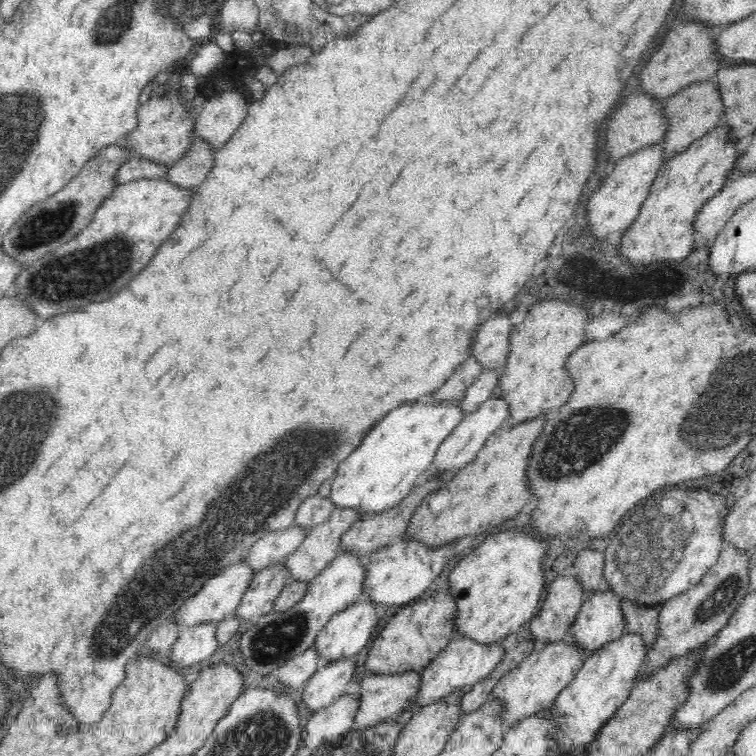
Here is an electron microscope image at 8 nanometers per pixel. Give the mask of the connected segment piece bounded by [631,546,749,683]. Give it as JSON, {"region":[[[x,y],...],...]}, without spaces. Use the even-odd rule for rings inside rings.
{"region":[[[723,546],[711,569],[688,592],[669,598],[658,610],[657,633],[650,650],[645,652],[645,662],[631,682],[642,682],[666,668],[676,658],[699,650],[725,625],[739,602],[748,594],[749,578],[747,560],[749,555]]]}

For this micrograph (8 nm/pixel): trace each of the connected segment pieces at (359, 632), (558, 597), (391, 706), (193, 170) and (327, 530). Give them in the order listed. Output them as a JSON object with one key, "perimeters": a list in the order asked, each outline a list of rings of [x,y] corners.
{"perimeters":[[[[362,599],[350,605],[346,610],[335,614],[316,635],[313,650],[317,654],[318,664],[323,665],[338,660],[355,659],[370,640],[378,622],[376,606]]],[[[569,571],[561,573],[548,584],[546,598],[538,614],[528,621],[525,636],[544,643],[559,641],[585,598],[575,575]]],[[[404,672],[404,674],[390,674],[390,676],[362,676],[358,680],[360,690],[357,691],[357,696],[360,698],[358,698],[358,708],[350,731],[367,730],[382,721],[394,719],[404,706],[416,700],[415,694],[419,689],[418,672]]],[[[192,138],[184,154],[165,170],[162,179],[180,190],[195,187],[208,174],[212,153],[214,150],[210,150],[203,140]]],[[[335,509],[331,512],[328,520],[324,524],[316,525],[307,530],[300,546],[289,554],[283,563],[283,568],[287,572],[289,582],[308,582],[318,573],[321,573],[330,562],[336,558],[339,550],[340,537],[351,528],[351,526],[360,518],[361,514],[357,511],[347,509]]]]}

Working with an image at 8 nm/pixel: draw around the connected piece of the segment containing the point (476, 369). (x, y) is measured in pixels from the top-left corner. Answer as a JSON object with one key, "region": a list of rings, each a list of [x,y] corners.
{"region":[[[472,356],[454,371],[446,382],[435,389],[435,392],[430,396],[430,401],[433,402],[450,402],[459,401],[465,393],[472,381],[482,372],[482,367],[472,359]]]}

